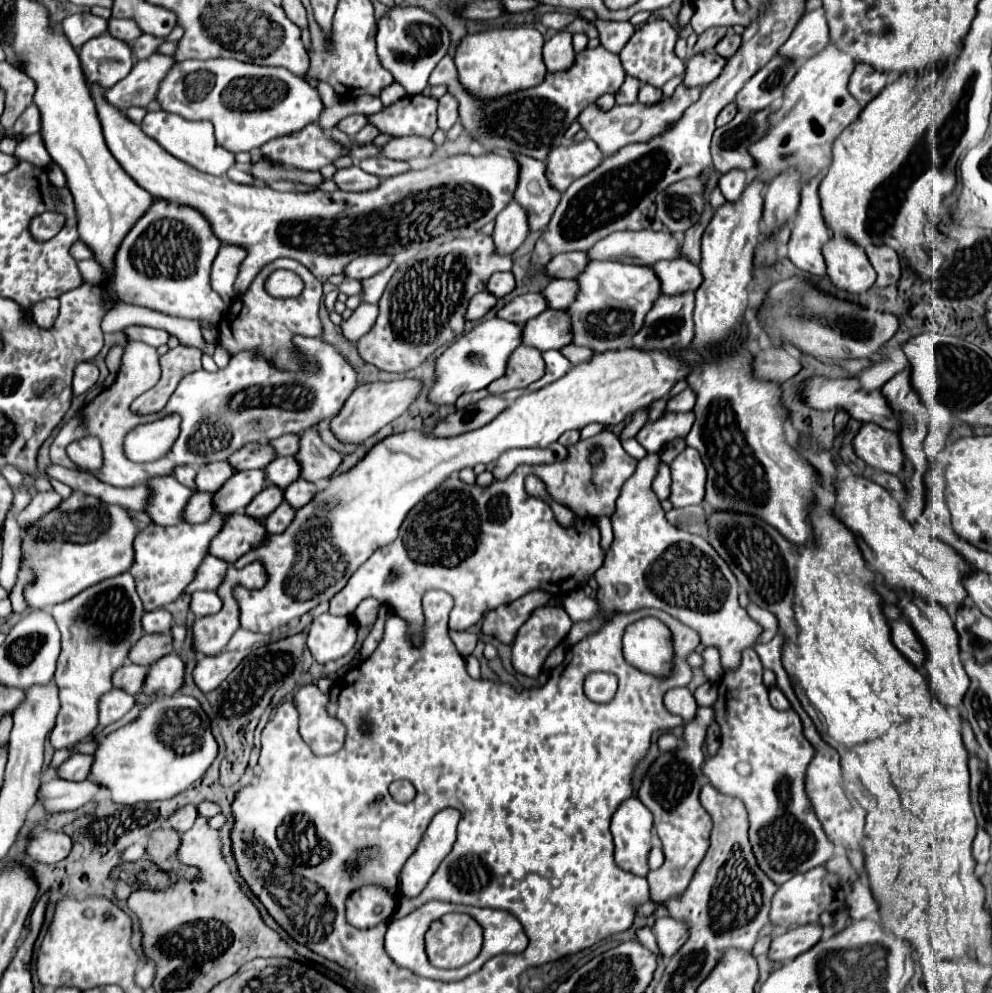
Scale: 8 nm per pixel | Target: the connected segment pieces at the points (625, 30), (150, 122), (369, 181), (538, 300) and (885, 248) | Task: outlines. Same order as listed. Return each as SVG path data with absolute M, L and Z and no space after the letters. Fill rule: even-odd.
M577 11L579 17L591 21L597 29L599 29L599 41L605 49L613 51L613 53L619 53L623 49L623 45L631 39L631 35L635 33L635 27L629 23L629 21L601 21L597 19L597 15L593 11Z
M153 111L153 113L145 115L145 119L141 121L141 129L145 135L155 139L167 153L171 153L173 157L181 159L183 163L187 163L203 173L225 175L227 169L235 163L235 155L217 145L215 137L213 137L213 125L209 125L209 121L187 121L173 113Z
M357 165L337 169L335 175L333 175L333 181L341 191L365 191L365 189L373 189L381 183L379 177L373 177L373 175L365 173Z
M525 293L511 299L505 307L501 307L497 311L497 317L523 327L529 319L537 317L545 309L547 309L547 301L541 297L541 293Z
M867 245L865 247L867 257L877 273L877 287L887 287L899 281L901 269L899 269L899 257L889 245Z

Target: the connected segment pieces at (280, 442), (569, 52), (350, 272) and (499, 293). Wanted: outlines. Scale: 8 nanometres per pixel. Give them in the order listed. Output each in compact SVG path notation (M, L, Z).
M289 435L289 437L279 437L269 441L269 445L273 445L273 451L277 457L289 457L293 453L297 453L297 443L299 443L299 435Z
M567 31L553 35L543 47L543 59L549 71L567 69L569 65L573 65L573 57L575 57L575 51L571 45L571 33Z
M361 255L357 259L353 259L345 269L343 269L343 275L347 279L357 279L357 281L363 281L379 271L383 271L387 265L391 263L391 257L389 255Z
M495 273L489 283L487 283L487 291L491 295L495 295L497 299L511 293L515 287L515 279L513 279L513 273Z

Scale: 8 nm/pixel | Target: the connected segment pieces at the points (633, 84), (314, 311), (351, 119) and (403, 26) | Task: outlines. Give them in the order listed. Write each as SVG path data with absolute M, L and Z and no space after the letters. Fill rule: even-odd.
M625 77L621 89L615 93L615 101L621 103L635 103L637 101L637 87L641 87L641 83L635 77Z
M277 259L271 265L267 265L257 279L253 281L253 285L249 287L249 291L241 297L241 305L243 311L241 315L231 321L225 323L225 317L221 321L221 335L219 335L219 343L223 347L229 349L229 353L239 353L241 349L257 349L265 353L265 349L269 349L269 345L273 345L273 341L277 343L277 349L281 345L287 345L287 341L291 343L291 337L295 335L305 335L305 337L321 337L321 321L319 321L319 305L321 305L321 281L315 279L301 263L297 263L295 259ZM277 269L289 269L295 273L303 273L305 277L305 289L299 297L291 297L291 299L277 299L271 297L265 289L263 289L263 281Z
M349 115L337 123L337 129L347 133L349 137L353 137L357 131L361 131L365 127L365 123L367 123L365 115Z
M393 7L385 17L379 19L377 33L377 55L381 65L403 85L407 95L423 93L427 79L441 57L449 51L449 31L441 21L421 7Z

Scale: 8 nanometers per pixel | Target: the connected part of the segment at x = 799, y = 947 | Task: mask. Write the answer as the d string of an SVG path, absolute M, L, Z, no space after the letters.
M813 923L813 925L795 925L777 935L771 941L767 957L771 961L785 963L789 959L795 959L799 953L809 951L823 935L823 925Z

